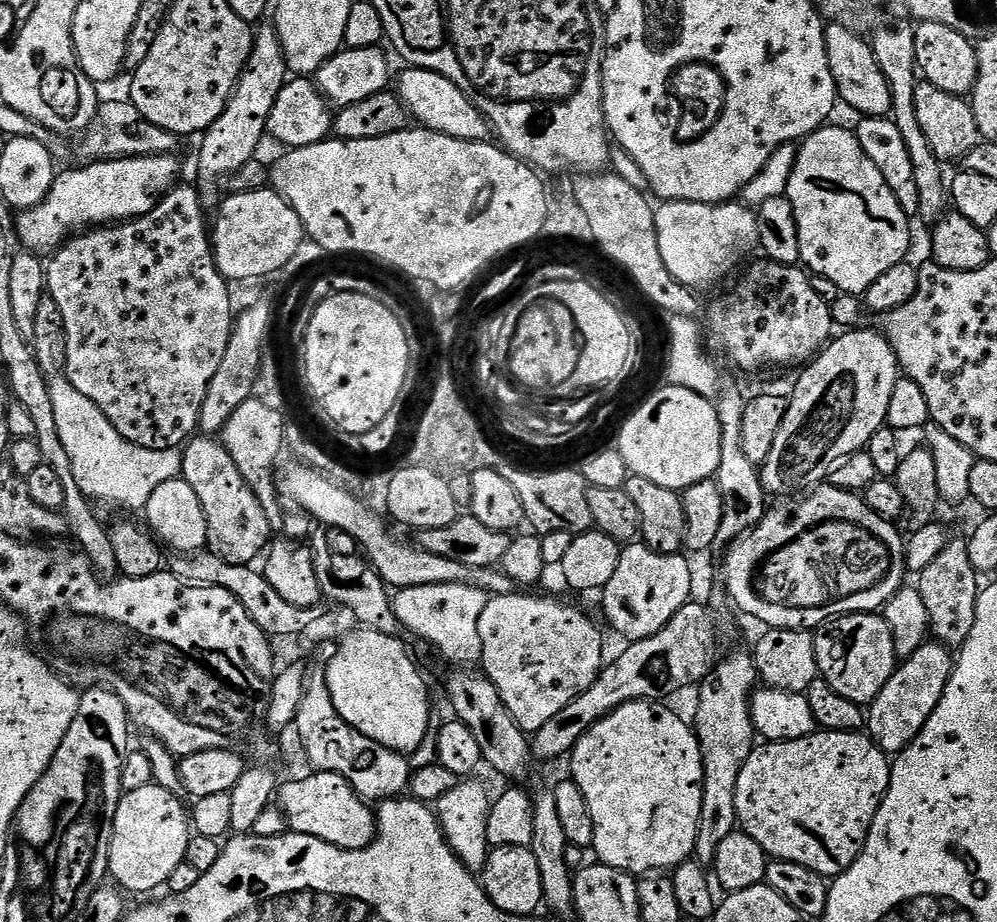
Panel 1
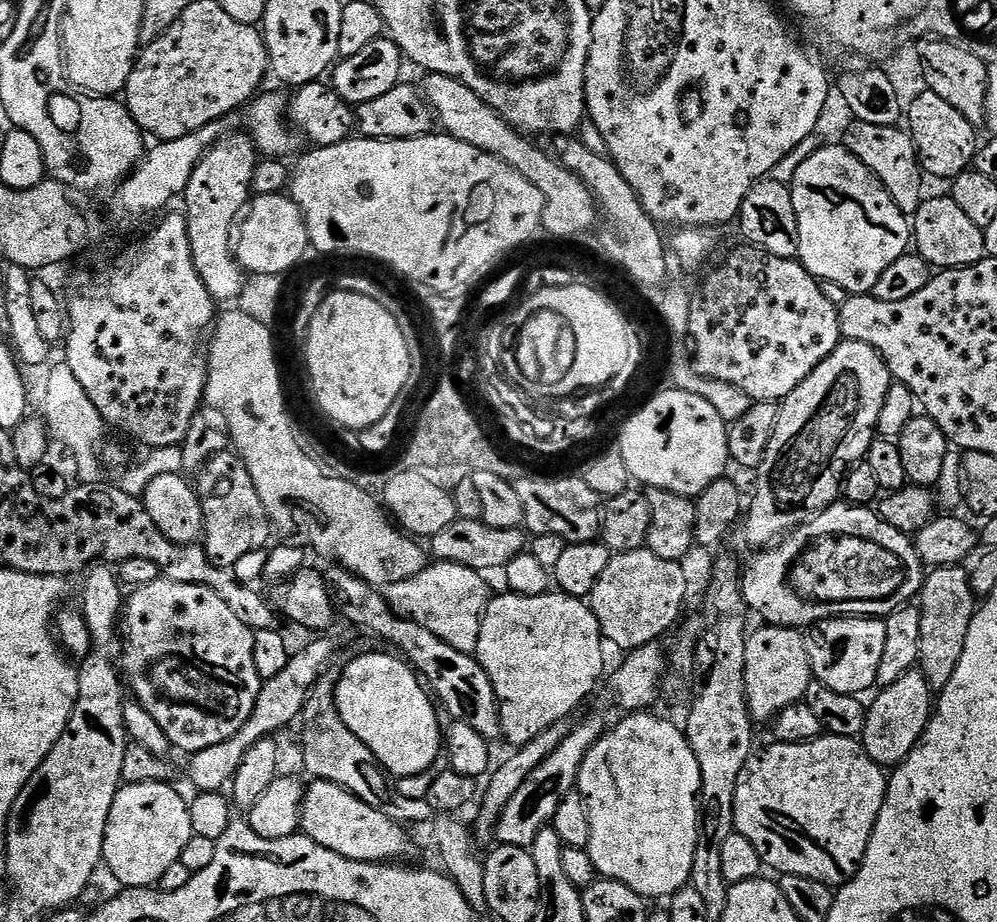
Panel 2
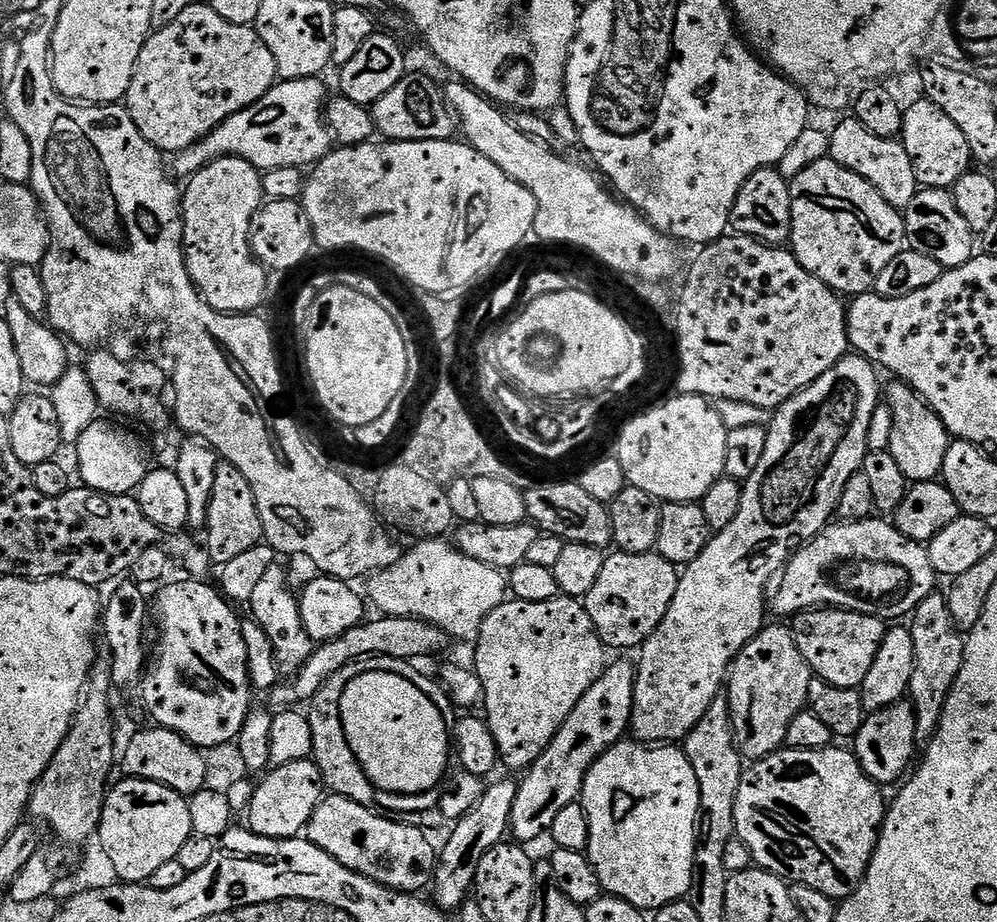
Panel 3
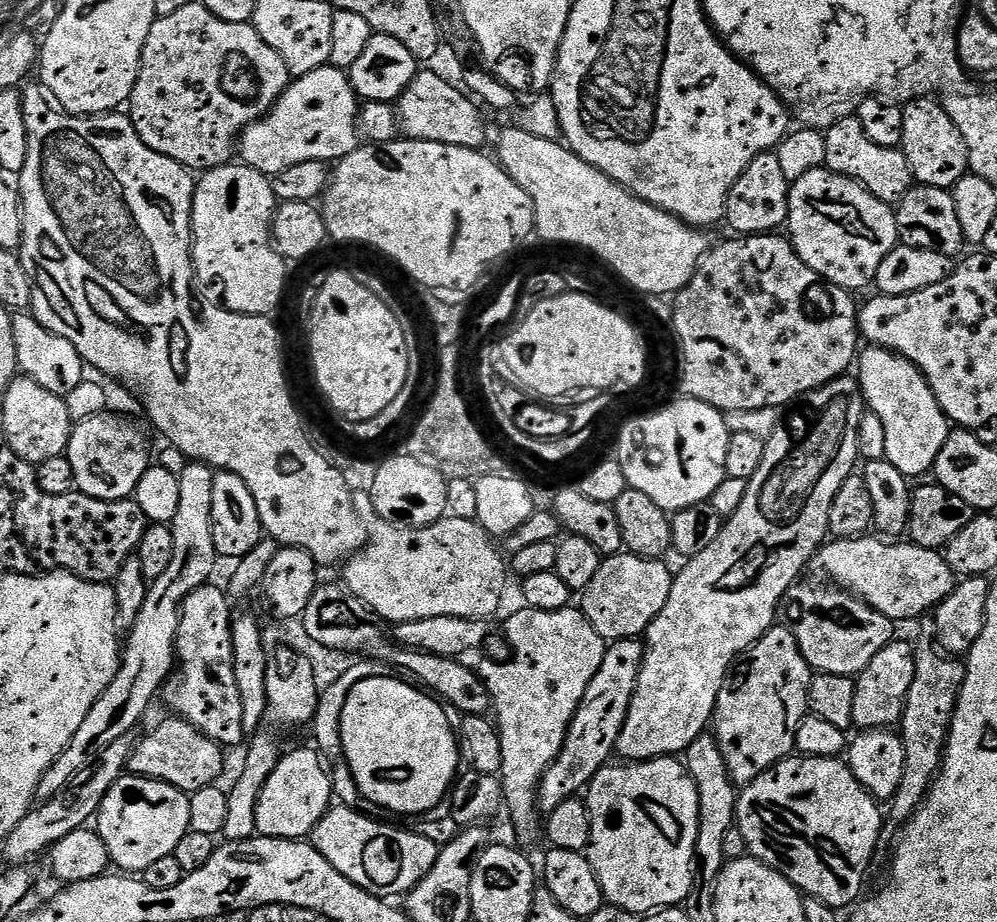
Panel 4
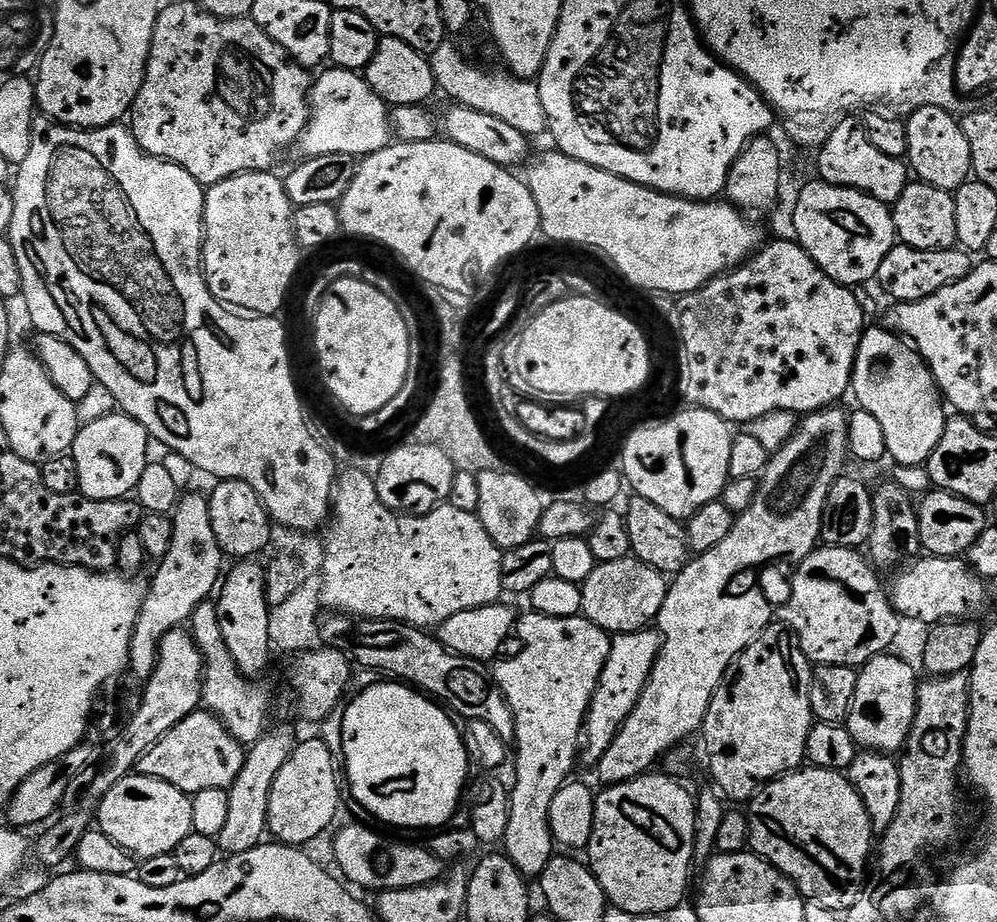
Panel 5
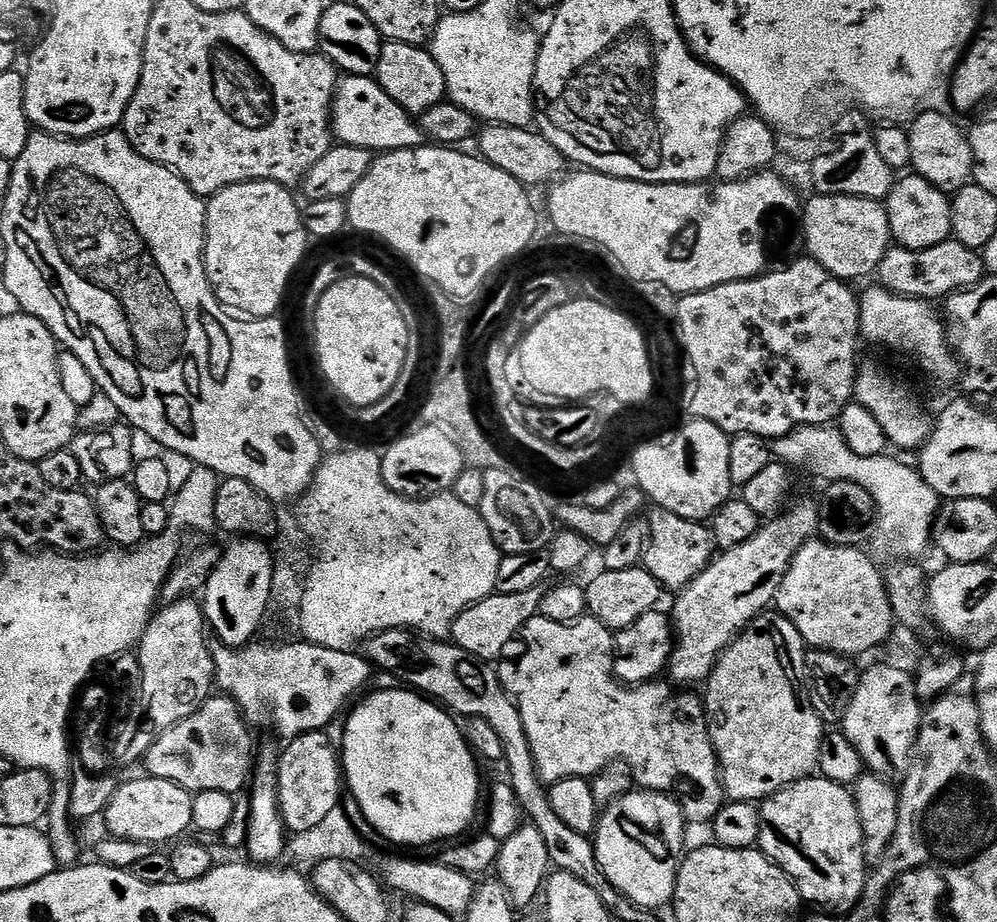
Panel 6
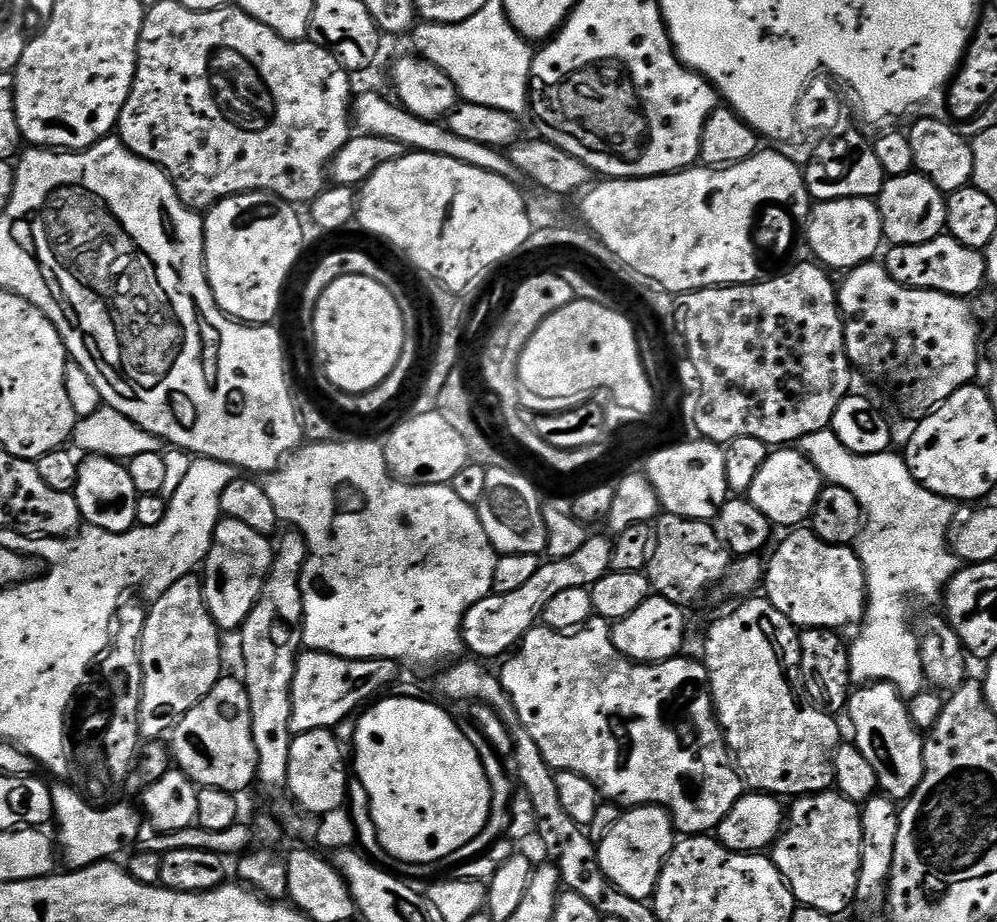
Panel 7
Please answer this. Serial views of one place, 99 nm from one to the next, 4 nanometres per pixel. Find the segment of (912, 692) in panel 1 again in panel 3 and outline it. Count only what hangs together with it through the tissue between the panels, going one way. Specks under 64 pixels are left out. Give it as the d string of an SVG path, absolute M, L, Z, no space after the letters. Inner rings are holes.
M903 699L877 712L867 713L862 730L858 730L854 737L854 744L854 751L862 770L875 784L887 786L903 781L909 775L918 756L916 719L911 703Z

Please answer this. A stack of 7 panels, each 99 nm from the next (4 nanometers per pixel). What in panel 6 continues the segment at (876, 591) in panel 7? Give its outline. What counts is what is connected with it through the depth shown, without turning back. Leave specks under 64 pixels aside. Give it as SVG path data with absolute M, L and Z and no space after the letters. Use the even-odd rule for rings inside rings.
M802 426L795 428L789 436L779 436L771 441L772 455L779 463L793 469L808 467L824 482L845 480L854 482L870 494L876 503L876 523L874 525L874 544L880 548L893 548L904 558L920 558L932 544L932 527L940 512L942 498L920 476L915 467L891 460L888 454L882 456L863 456L854 454L846 446L844 436L832 426Z

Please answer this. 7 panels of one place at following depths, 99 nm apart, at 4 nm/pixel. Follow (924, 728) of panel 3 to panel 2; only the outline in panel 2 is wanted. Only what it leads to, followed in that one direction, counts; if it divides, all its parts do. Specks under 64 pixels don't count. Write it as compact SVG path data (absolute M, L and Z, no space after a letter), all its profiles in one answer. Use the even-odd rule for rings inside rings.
M964 566L933 568L925 575L918 593L918 607L922 618L922 635L918 637L918 670L926 678L933 693L940 693L954 678L962 650L966 650L966 634L978 607L978 598L971 588L969 569Z

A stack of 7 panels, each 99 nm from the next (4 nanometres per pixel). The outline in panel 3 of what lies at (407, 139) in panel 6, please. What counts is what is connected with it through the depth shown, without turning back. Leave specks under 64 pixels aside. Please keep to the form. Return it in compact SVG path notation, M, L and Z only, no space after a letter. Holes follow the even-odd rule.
M311 76L273 84L269 92L258 98L258 102L246 106L246 110L238 110L238 114L230 114L230 118L210 130L206 138L175 153L175 175L190 178L210 162L227 156L242 158L260 169L261 173L278 170L282 166L304 170L319 164L320 159L334 148L332 132L324 121L324 105L330 96L322 81L320 76Z

